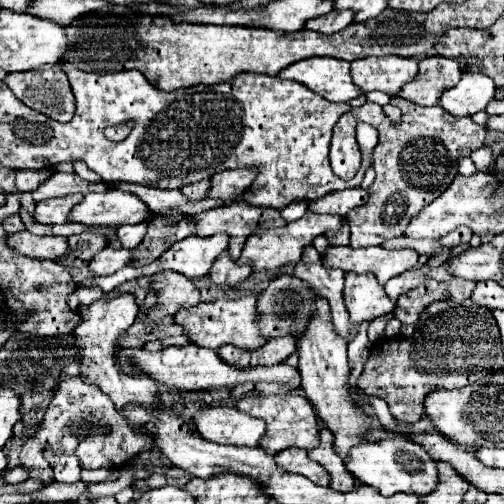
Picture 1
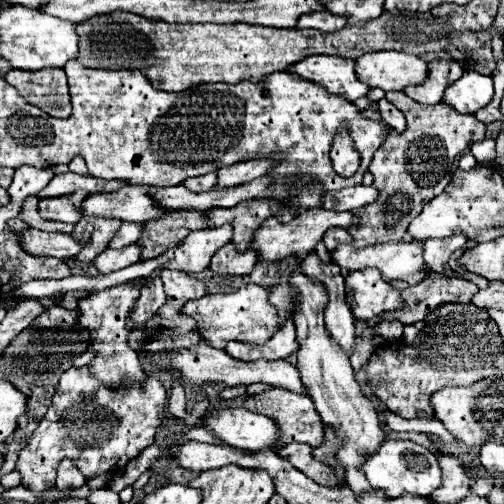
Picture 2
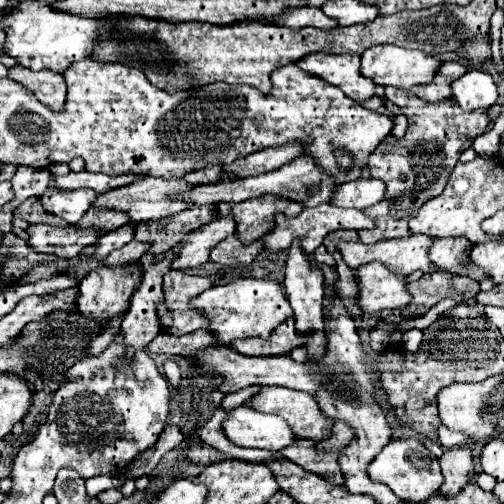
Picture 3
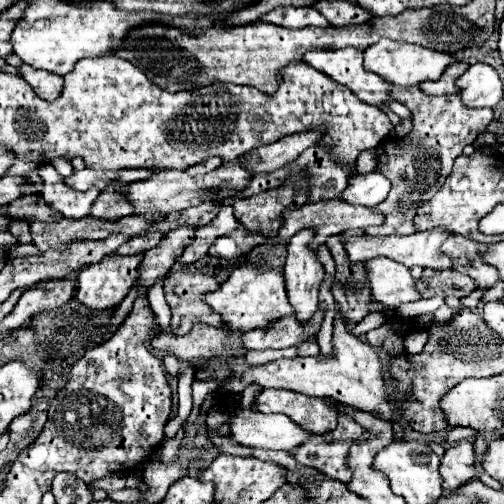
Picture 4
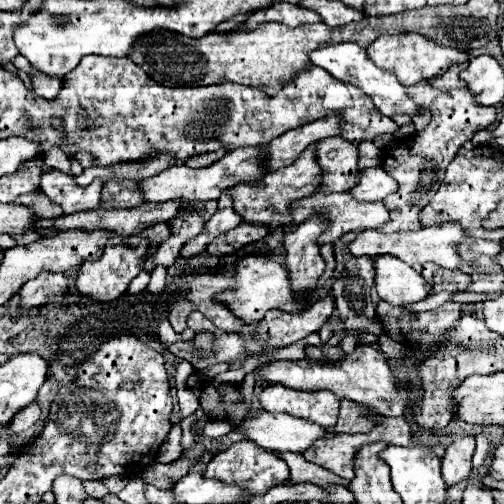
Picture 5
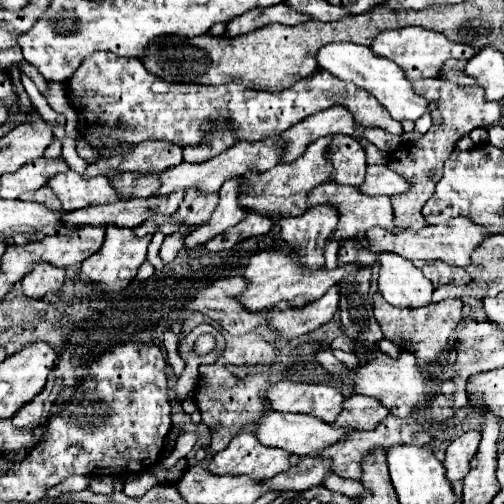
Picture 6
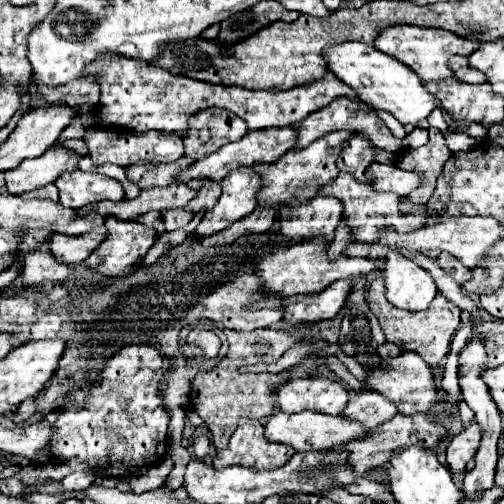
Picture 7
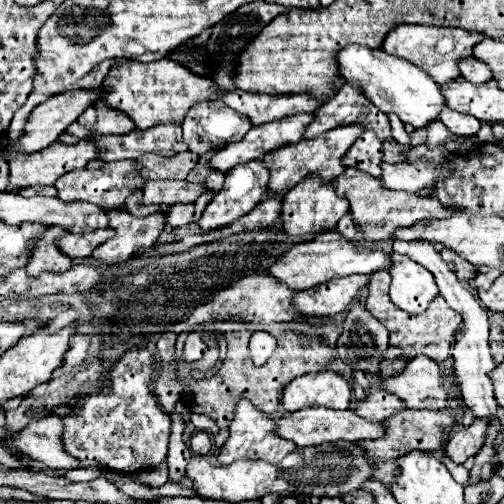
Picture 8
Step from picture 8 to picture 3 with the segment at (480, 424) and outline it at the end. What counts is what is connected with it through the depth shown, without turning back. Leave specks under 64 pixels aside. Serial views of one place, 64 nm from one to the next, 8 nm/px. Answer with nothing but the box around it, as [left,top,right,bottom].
[438,446,474,498]

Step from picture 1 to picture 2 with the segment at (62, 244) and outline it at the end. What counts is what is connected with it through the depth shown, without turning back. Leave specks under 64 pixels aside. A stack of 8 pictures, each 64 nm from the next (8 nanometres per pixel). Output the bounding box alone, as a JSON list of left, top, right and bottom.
[18,228,80,260]

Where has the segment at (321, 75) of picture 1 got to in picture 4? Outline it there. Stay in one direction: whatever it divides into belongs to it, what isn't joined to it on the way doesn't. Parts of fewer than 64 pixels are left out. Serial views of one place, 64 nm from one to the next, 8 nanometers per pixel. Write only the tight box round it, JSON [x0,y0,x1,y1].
[302,48,390,106]

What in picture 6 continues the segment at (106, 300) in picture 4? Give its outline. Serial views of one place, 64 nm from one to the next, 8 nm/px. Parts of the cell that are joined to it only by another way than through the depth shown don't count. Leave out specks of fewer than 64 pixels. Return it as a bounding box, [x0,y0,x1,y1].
[80,228,152,292]

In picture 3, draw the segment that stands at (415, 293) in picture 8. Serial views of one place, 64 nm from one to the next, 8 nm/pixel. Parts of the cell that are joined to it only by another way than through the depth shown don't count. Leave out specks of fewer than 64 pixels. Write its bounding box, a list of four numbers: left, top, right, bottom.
[354,264,412,316]

